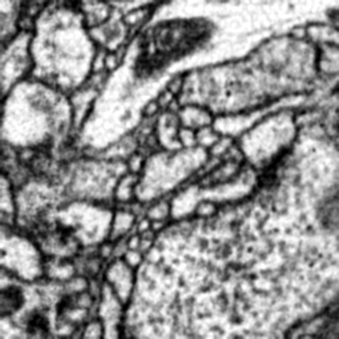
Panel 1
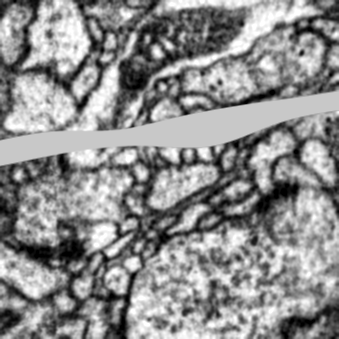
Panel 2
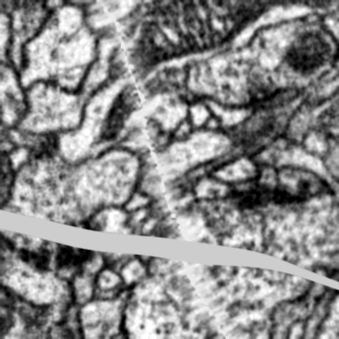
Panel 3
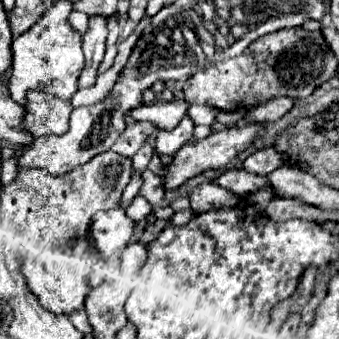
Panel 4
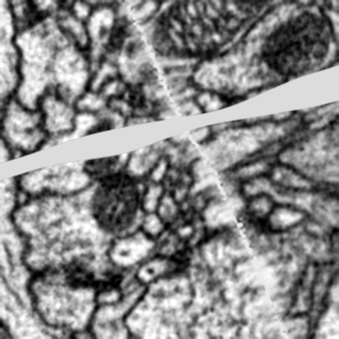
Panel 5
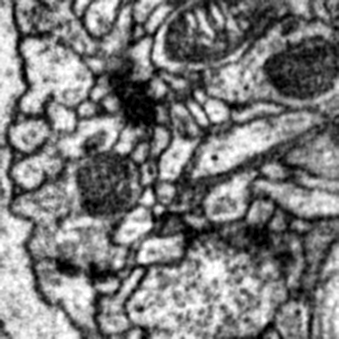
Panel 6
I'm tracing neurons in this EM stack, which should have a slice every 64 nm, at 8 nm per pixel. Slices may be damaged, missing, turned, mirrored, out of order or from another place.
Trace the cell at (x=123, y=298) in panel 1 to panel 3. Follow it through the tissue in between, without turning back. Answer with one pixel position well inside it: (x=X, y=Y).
(x=108, y=280)

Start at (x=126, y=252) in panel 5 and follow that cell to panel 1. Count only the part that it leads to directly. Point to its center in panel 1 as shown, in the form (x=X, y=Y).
(x=90, y=224)

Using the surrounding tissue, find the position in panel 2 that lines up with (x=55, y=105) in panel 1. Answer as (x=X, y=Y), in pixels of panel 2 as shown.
(x=54, y=93)

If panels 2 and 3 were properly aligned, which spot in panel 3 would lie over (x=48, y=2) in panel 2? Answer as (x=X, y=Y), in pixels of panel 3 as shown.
(x=53, y=17)

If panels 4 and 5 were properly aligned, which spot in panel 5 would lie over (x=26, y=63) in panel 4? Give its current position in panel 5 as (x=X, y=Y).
(x=30, y=61)

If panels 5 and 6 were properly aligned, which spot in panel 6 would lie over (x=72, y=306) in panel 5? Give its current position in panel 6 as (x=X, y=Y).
(x=66, y=290)

